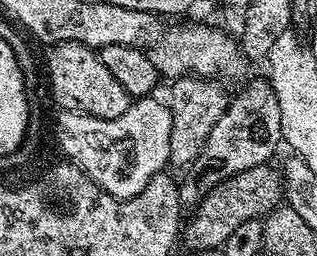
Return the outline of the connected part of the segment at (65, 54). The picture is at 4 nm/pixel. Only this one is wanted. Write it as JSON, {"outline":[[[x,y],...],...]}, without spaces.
{"outline":[[[54,42],[48,50],[49,90],[61,110],[79,112],[103,120],[115,120],[115,116],[123,116],[123,112],[127,112],[131,101],[129,93],[123,84],[119,84],[119,80],[115,80],[115,76],[111,76],[94,47],[78,42]]]}

